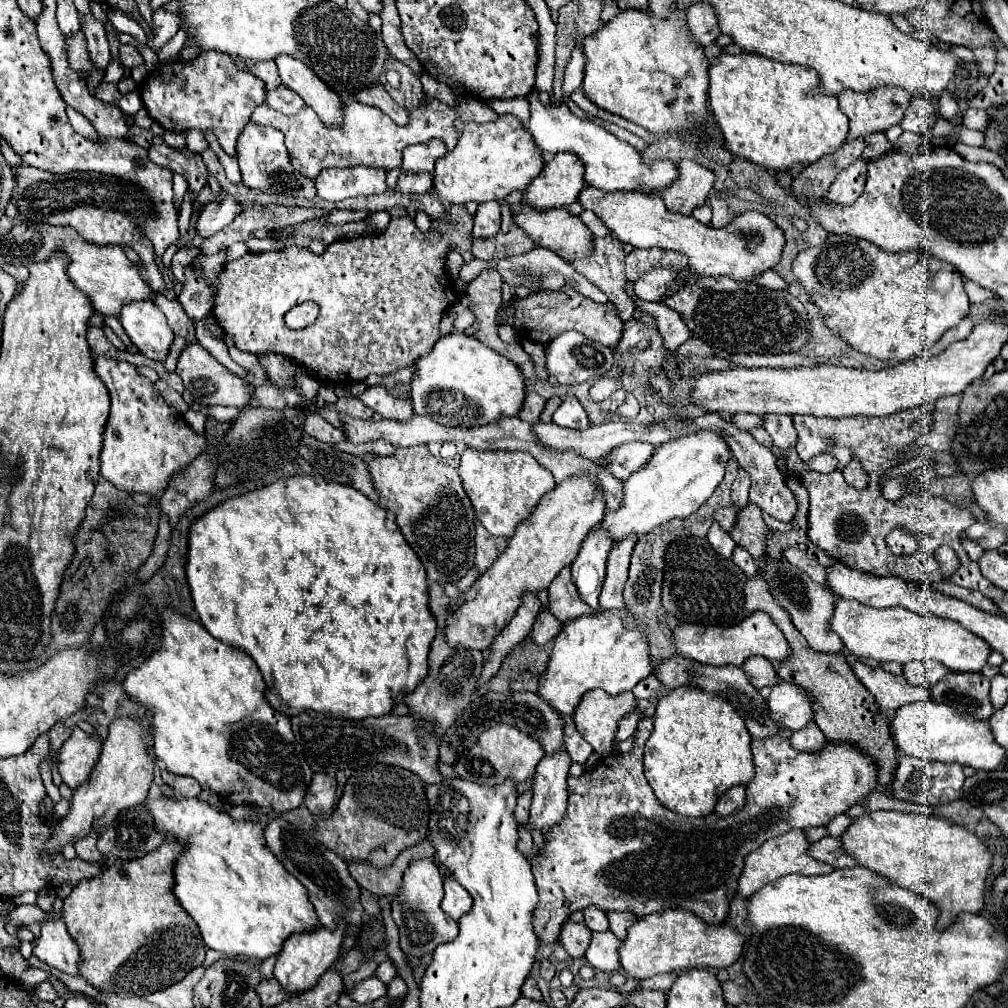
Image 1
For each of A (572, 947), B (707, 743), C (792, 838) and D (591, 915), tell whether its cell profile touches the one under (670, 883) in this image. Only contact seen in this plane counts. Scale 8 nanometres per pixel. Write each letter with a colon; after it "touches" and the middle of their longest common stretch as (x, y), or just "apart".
A: touches (560, 930)
B: touches (652, 788)
C: touches (757, 849)
D: touches (596, 907)

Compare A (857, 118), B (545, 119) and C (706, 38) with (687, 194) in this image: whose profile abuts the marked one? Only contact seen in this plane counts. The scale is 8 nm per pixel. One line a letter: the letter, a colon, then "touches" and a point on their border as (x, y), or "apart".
A: apart
B: touches (675, 181)
C: apart

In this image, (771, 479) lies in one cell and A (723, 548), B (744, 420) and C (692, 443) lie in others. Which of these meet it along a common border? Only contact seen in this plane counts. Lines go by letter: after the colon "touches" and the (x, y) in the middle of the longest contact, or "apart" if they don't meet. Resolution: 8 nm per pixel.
A: apart
B: touches (739, 429)
C: touches (718, 435)

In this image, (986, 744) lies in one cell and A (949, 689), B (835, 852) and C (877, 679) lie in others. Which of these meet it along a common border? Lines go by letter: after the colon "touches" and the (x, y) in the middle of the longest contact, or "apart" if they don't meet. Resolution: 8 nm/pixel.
A: touches (958, 710)
B: apart
C: touches (911, 703)

